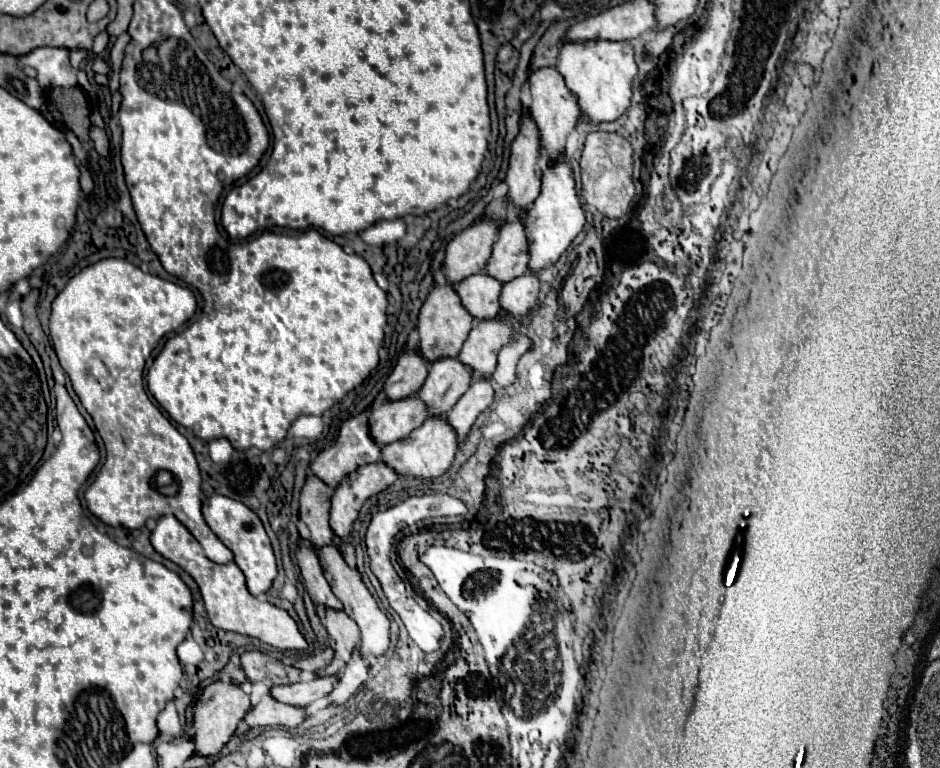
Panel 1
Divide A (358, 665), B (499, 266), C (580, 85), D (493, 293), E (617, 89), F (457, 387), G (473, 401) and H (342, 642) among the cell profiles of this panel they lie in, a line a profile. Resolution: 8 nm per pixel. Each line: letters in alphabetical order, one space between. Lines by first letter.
A
B
C E
D
F
G
H

